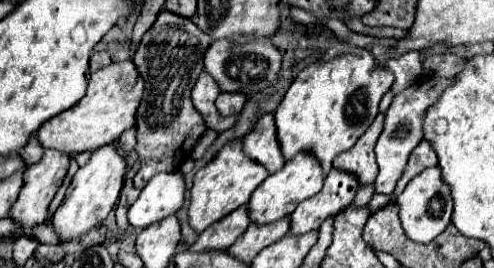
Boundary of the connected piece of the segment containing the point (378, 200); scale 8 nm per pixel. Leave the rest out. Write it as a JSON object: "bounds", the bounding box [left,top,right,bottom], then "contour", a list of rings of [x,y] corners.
{"bounds":[369,193,395,213],"contour":[[[375,193],[375,195],[371,197],[371,201],[369,201],[369,209],[371,209],[371,213],[375,213],[375,211],[379,211],[381,207],[389,205],[389,203],[395,203],[395,195],[379,195],[379,193]]]}

